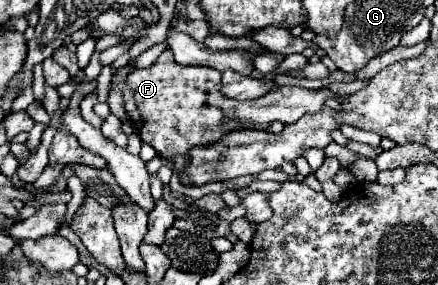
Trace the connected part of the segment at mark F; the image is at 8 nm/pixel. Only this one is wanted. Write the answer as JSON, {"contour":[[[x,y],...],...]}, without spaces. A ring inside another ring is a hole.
{"contour":[[[164,51],[156,59],[154,65],[150,65],[148,69],[134,69],[134,73],[130,73],[130,77],[126,79],[126,87],[124,87],[126,113],[128,113],[128,119],[134,123],[134,129],[140,135],[140,139],[144,143],[152,145],[162,159],[172,159],[172,157],[186,157],[188,159],[188,151],[194,145],[198,145],[198,147],[214,145],[226,133],[242,129],[244,123],[250,123],[254,129],[268,129],[274,121],[294,123],[304,113],[318,111],[328,97],[336,97],[336,95],[332,95],[330,91],[324,91],[324,89],[310,91],[310,89],[300,89],[300,87],[274,87],[270,93],[266,93],[260,99],[234,101],[234,99],[224,97],[220,93],[220,87],[222,87],[220,71],[214,71],[210,67],[184,67],[184,65],[178,65],[174,61],[174,55],[170,51]]]}

